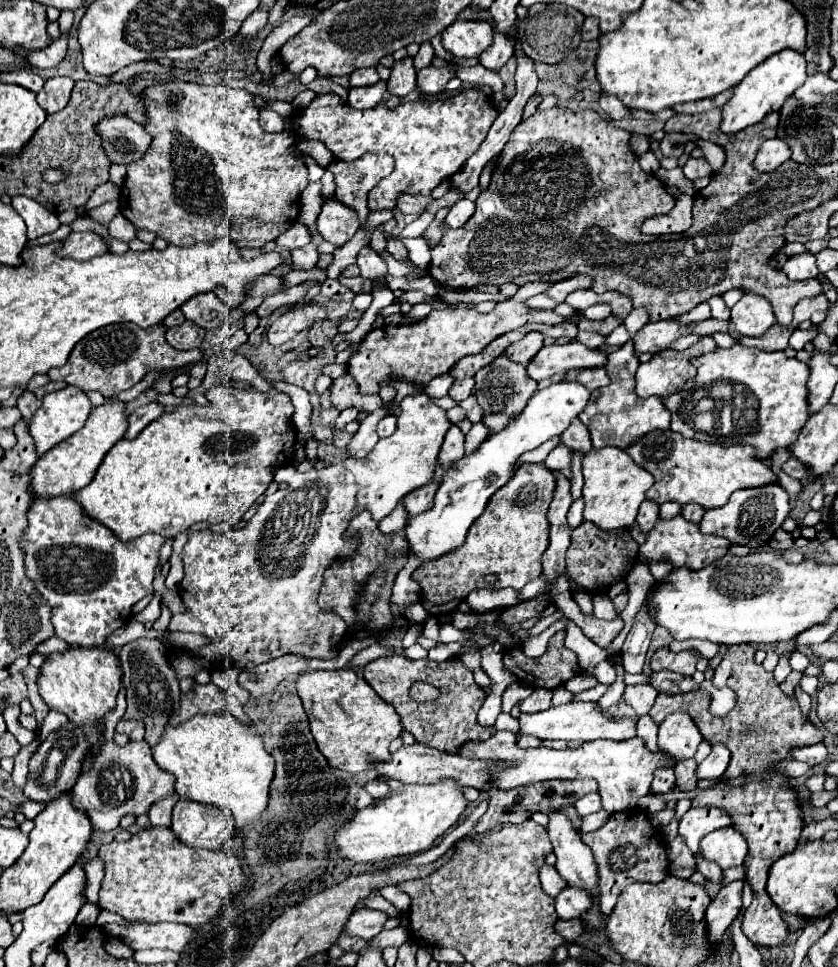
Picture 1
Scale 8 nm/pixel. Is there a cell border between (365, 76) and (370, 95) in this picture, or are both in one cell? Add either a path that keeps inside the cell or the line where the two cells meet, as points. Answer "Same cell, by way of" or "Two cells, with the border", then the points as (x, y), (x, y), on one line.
Two cells, with the border (351, 87), (373, 86), (374, 84), (376, 84), (376, 82), (379, 82), (380, 80)

